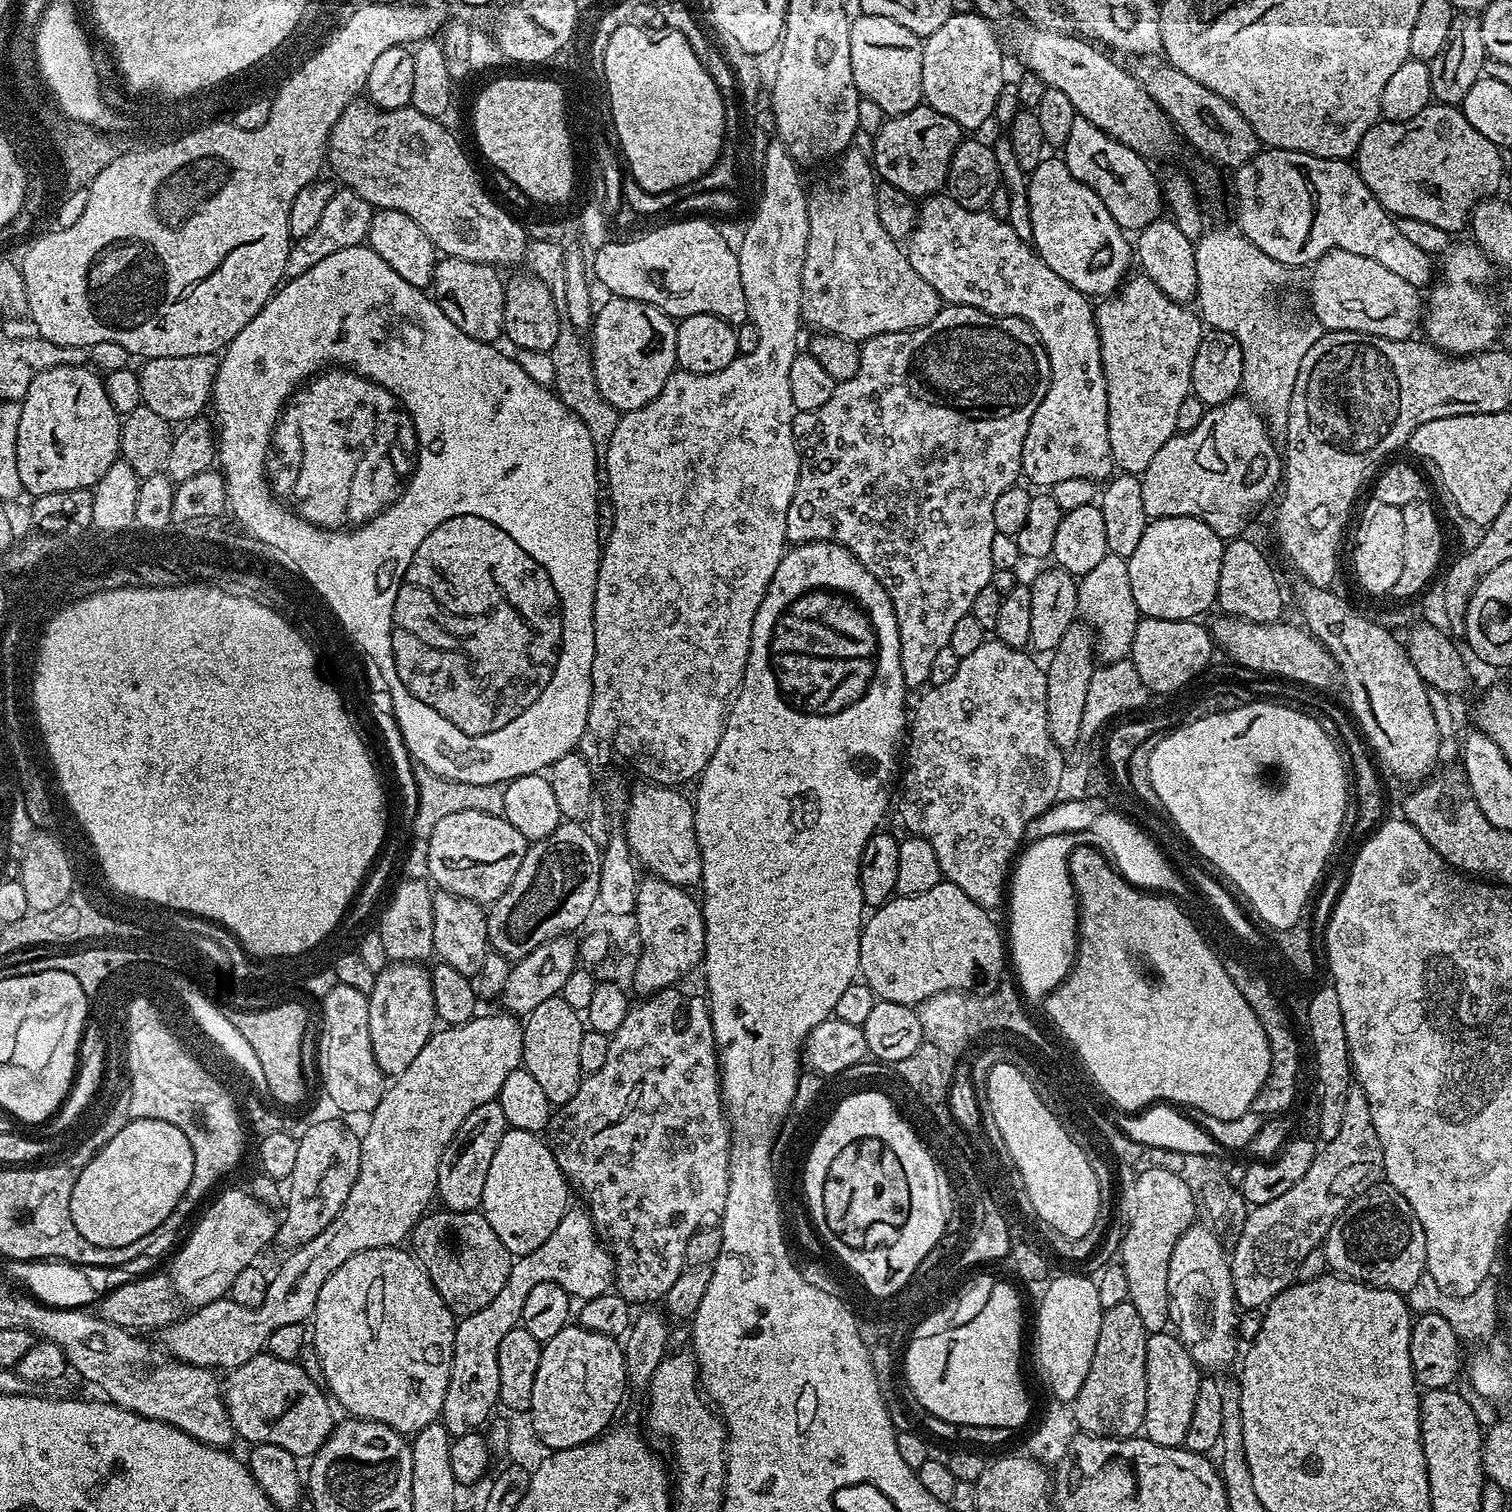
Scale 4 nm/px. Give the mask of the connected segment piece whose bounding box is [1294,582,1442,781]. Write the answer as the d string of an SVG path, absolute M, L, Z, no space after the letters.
M1300 582L1294 594L1303 627L1320 641L1332 657L1335 658L1340 680L1348 696L1348 710L1356 711L1362 726L1372 738L1374 746L1380 750L1380 756L1388 764L1390 770L1400 776L1414 776L1417 780L1425 779L1436 766L1440 754L1442 737L1437 730L1436 720L1430 702L1430 690L1421 678L1408 653L1396 640L1391 629L1382 627L1375 619L1371 620L1358 612L1344 597L1328 588L1316 587L1307 582Z

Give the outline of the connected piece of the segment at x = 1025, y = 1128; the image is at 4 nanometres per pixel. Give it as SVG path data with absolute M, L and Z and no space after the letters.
M993 1063L989 1067L986 1112L992 1115L995 1135L1006 1142L1006 1150L1010 1150L1014 1166L1021 1172L1038 1219L1071 1242L1086 1236L1098 1217L1098 1179L1086 1156L1080 1156L1081 1147L1076 1142L1072 1144L1072 1140L1060 1132L1060 1124L1044 1112L1044 1104L1040 1104L1040 1100L1036 1100L1036 1092L1028 1088L1028 1080L1024 1080L1025 1074L1020 1067L1019 1063Z

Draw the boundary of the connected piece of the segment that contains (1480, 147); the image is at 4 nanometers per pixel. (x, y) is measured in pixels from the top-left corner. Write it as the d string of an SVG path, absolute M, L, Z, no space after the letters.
M1433 102L1427 104L1421 112L1414 114L1414 118L1410 118L1406 122L1394 122L1393 120L1381 119L1373 128L1366 130L1366 138L1362 138L1362 142L1358 146L1354 163L1356 171L1359 172L1362 182L1366 182L1366 186L1374 194L1374 198L1378 198L1378 202L1387 212L1391 212L1396 218L1418 218L1418 222L1430 222L1430 226L1438 226L1442 230L1446 230L1449 234L1456 234L1460 227L1469 223L1473 208L1480 203L1481 200L1491 197L1492 192L1500 184L1500 175L1504 172L1504 160L1502 157L1502 149L1494 142L1490 142L1490 138L1482 138L1482 134L1478 134L1478 130L1474 130L1474 126L1470 126L1470 122L1466 122L1463 111L1459 107L1451 104L1441 104Z

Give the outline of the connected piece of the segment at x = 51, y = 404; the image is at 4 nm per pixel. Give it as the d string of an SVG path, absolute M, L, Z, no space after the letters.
M56 365L43 370L19 401L18 418L18 478L21 489L35 498L42 494L58 494L58 490L89 490L110 470L120 456L121 413L110 406L106 398L104 376L95 367L82 365Z

